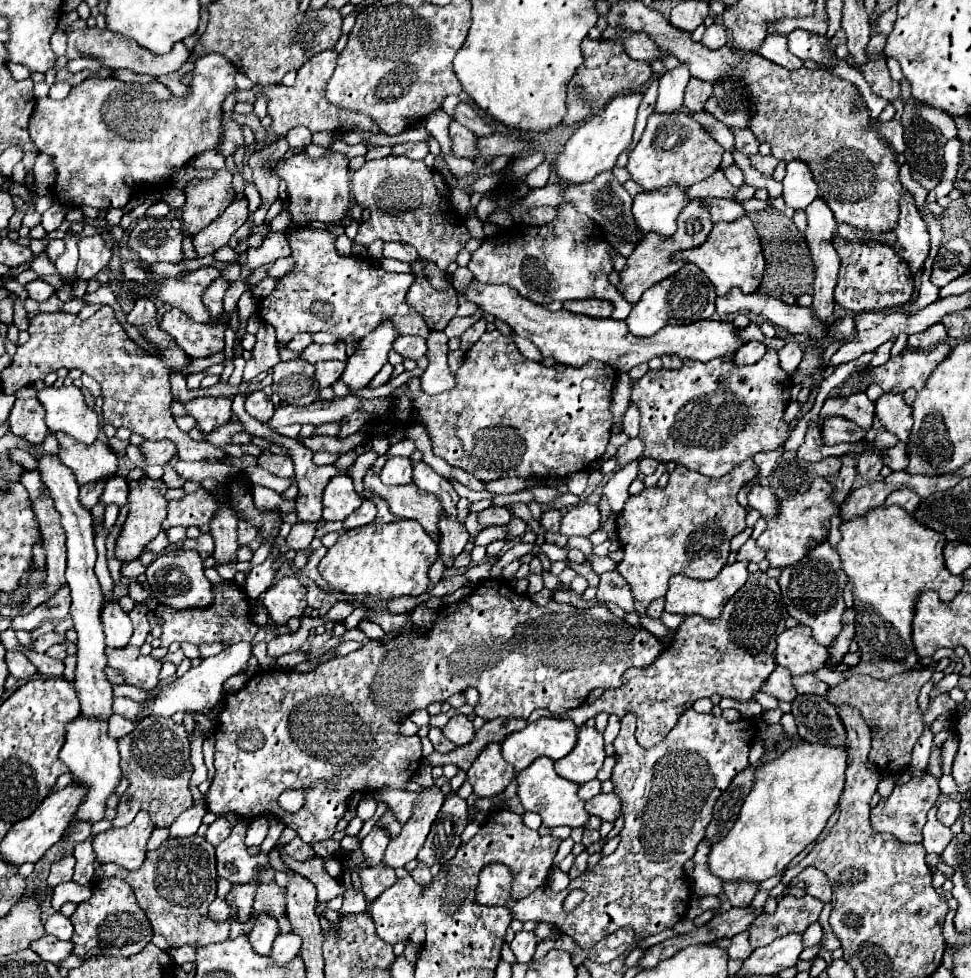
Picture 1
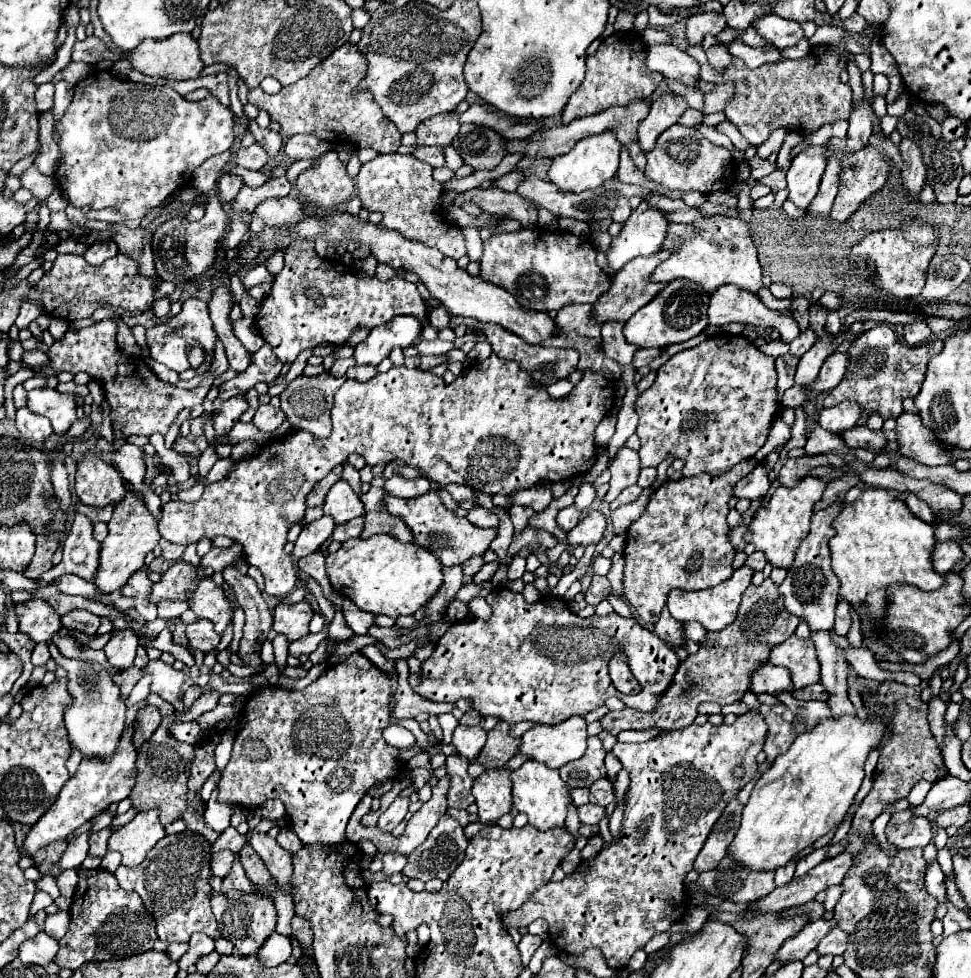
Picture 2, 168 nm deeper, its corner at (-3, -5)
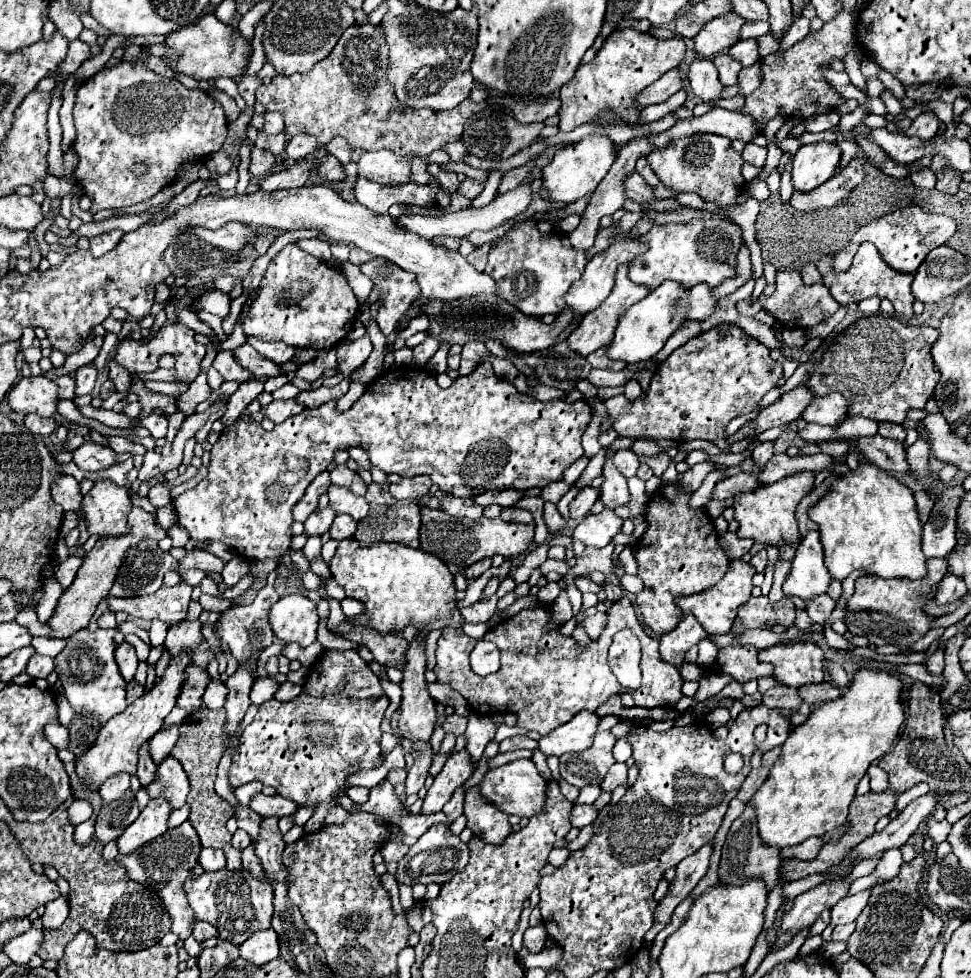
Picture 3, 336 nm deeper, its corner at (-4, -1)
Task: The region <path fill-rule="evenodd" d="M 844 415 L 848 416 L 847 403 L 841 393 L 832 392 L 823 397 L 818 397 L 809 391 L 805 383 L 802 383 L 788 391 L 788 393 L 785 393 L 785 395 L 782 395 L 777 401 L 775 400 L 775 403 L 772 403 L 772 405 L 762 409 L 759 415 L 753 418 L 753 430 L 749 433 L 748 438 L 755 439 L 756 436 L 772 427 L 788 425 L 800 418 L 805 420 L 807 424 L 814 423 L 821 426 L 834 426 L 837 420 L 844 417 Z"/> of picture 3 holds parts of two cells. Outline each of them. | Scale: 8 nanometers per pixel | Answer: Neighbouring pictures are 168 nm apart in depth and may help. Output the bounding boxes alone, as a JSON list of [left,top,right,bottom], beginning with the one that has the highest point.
[[748,383,815,439],[800,392,848,426]]

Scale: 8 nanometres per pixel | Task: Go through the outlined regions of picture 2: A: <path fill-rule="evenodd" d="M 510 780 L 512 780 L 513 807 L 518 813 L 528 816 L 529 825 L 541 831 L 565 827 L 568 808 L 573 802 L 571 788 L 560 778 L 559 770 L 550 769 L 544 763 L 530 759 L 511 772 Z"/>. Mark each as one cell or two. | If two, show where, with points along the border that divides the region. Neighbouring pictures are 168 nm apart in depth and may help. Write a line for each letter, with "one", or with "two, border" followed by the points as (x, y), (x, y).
A: one

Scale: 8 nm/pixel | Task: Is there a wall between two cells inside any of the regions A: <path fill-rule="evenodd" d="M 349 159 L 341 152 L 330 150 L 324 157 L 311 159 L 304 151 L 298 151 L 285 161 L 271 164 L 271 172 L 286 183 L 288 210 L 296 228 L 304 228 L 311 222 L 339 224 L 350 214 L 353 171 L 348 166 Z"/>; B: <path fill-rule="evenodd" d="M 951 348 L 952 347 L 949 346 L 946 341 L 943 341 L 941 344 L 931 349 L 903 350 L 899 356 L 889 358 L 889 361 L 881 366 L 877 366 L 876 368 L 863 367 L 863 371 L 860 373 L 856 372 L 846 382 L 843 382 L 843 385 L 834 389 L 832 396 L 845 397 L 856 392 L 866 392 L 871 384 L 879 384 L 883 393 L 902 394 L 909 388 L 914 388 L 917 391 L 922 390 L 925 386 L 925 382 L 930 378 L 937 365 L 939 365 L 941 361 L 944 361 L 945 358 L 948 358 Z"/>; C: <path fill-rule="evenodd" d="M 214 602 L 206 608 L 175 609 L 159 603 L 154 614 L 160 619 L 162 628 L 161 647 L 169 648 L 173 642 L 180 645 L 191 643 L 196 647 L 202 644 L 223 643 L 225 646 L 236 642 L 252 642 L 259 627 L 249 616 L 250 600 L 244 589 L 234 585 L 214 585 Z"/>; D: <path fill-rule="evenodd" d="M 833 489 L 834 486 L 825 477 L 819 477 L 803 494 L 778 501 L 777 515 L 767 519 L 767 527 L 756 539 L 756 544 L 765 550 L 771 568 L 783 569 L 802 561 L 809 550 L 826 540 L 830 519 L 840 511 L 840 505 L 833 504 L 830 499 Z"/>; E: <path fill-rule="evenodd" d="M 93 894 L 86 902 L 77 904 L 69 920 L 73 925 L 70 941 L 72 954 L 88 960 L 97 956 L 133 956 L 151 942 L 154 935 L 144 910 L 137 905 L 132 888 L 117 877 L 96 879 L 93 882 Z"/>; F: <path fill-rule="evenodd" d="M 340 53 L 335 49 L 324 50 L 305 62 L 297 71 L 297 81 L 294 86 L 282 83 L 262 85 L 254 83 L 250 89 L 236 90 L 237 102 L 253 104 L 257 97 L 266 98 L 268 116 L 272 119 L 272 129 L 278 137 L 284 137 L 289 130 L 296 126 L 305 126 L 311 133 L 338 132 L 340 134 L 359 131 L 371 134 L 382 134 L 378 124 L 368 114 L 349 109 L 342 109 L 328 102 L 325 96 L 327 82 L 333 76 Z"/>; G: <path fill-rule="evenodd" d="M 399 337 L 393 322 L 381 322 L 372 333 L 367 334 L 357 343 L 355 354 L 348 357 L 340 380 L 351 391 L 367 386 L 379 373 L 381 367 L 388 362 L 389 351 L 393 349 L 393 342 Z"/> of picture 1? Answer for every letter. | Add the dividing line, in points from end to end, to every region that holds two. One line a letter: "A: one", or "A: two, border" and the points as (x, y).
A: one
B: one
C: one
D: one
E: one
F: one
G: one

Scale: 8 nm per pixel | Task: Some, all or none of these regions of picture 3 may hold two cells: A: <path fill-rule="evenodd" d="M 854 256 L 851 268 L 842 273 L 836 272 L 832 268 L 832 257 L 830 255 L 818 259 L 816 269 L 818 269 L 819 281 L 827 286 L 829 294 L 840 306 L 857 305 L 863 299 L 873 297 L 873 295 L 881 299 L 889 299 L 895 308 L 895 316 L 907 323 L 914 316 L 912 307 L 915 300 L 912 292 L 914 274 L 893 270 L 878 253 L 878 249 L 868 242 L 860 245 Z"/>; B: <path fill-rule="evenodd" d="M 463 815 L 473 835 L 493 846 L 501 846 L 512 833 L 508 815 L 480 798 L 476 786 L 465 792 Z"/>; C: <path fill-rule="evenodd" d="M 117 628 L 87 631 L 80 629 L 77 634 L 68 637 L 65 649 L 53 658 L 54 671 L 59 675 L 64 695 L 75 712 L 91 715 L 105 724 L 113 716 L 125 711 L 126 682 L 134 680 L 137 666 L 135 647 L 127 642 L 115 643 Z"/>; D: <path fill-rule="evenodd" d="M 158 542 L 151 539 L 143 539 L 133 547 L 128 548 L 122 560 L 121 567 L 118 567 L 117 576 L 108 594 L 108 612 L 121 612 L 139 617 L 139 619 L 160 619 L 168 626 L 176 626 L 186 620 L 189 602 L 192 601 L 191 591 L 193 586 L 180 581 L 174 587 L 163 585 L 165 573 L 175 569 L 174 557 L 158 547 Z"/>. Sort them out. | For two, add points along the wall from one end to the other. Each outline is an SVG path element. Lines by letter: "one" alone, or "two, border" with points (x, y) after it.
A: one
B: one
C: two, border (117, 645), (114, 658), (120, 674), (126, 681)
D: two, border (162, 585), (150, 594), (127, 597), (108, 595)

